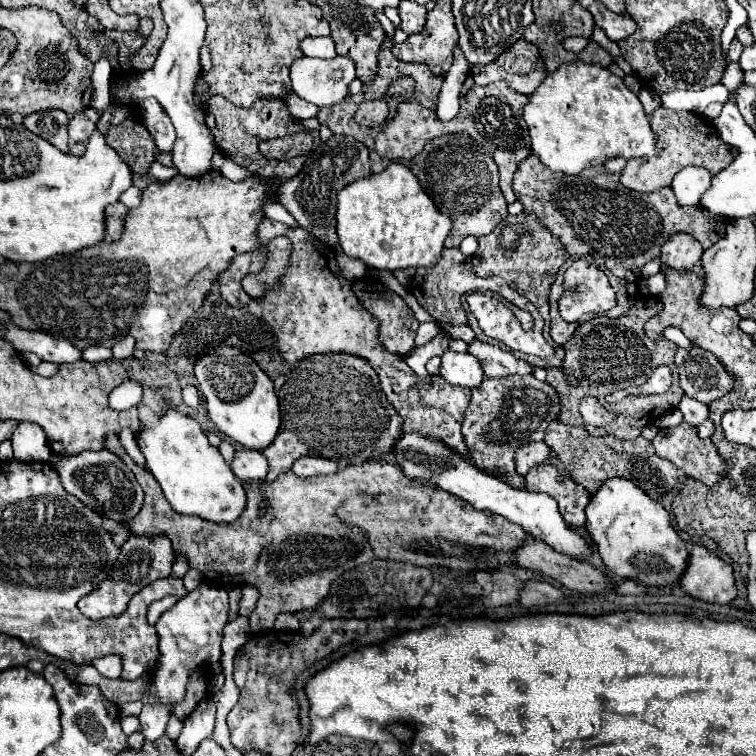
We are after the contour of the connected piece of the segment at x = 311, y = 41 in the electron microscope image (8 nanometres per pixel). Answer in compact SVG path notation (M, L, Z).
M306 37L300 43L300 51L306 57L322 57L322 59L336 57L332 37Z

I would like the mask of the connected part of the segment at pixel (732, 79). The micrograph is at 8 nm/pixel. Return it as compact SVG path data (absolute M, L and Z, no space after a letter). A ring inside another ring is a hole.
M729 62L721 79L721 83L732 94L743 83L743 81L744 72L739 63Z

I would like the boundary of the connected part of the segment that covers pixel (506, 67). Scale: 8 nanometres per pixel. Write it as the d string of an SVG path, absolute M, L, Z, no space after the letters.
M518 39L508 51L504 51L494 63L478 67L478 73L470 73L476 85L488 85L496 81L508 81L512 89L532 95L534 89L546 79L546 67L538 47Z

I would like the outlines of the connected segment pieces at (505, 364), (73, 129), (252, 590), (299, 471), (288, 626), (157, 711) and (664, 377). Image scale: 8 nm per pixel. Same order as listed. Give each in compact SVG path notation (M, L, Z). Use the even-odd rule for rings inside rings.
M474 341L470 353L482 363L486 377L506 377L506 375L528 375L534 367L522 359L516 359L510 351L504 351L496 345Z
M86 107L86 109L78 111L68 123L70 139L72 141L82 141L82 143L88 141L96 123L98 123L98 113L92 107Z
M244 585L242 587L242 599L240 599L240 615L248 617L254 611L256 601L258 601L258 589L252 585Z
M302 457L294 463L292 467L294 475L298 477L316 477L316 475L330 475L338 471L338 463L330 459L320 459L320 457Z
M290 613L278 615L276 629L280 629L280 631L298 631L300 629L300 621L298 621L296 615L290 615Z
M146 705L138 719L140 719L140 733L148 741L156 741L166 731L166 723L170 719L170 707L168 705Z
M662 365L662 367L658 367L658 369L654 371L654 375L652 375L642 387L638 387L638 391L640 391L640 395L664 393L670 385L672 385L672 371L670 371L670 367Z

